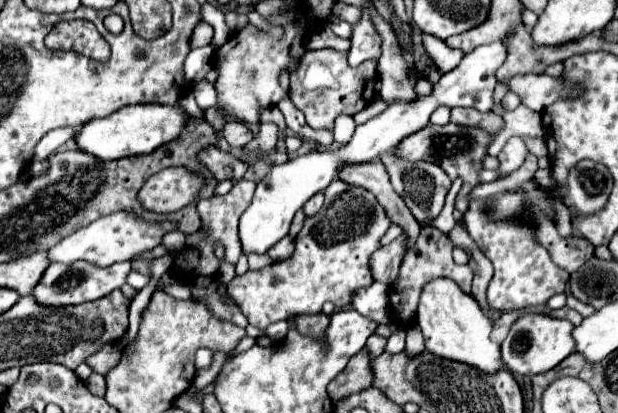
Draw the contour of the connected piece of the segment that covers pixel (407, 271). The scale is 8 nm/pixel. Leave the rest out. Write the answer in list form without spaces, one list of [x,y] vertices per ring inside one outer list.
[[[423,227],[421,229],[421,235],[417,239],[417,243],[409,249],[409,253],[405,253],[403,257],[403,263],[401,263],[401,271],[399,271],[399,281],[393,285],[391,293],[389,293],[389,303],[391,303],[391,311],[395,311],[395,317],[397,317],[397,323],[409,323],[413,321],[413,315],[417,311],[417,303],[419,303],[419,291],[423,287],[423,283],[435,279],[435,277],[449,277],[453,281],[459,283],[459,287],[465,291],[465,293],[471,293],[471,279],[473,279],[473,273],[471,273],[471,267],[467,265],[457,265],[451,257],[451,239],[441,233],[439,229],[435,227]]]

